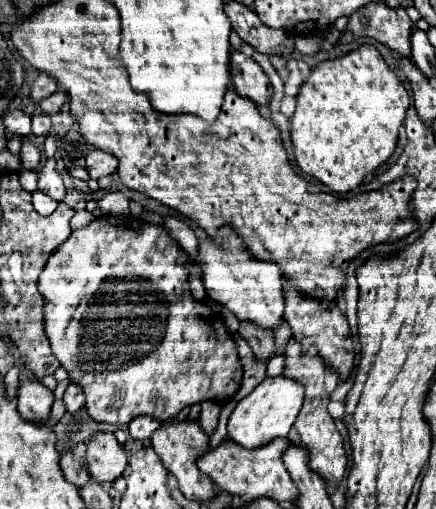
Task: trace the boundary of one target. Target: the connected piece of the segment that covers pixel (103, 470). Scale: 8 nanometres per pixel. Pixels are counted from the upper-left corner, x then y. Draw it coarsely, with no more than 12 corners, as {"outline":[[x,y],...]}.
{"outline":[[96,433],[86,465],[94,481],[124,475],[128,457],[112,433]]}

